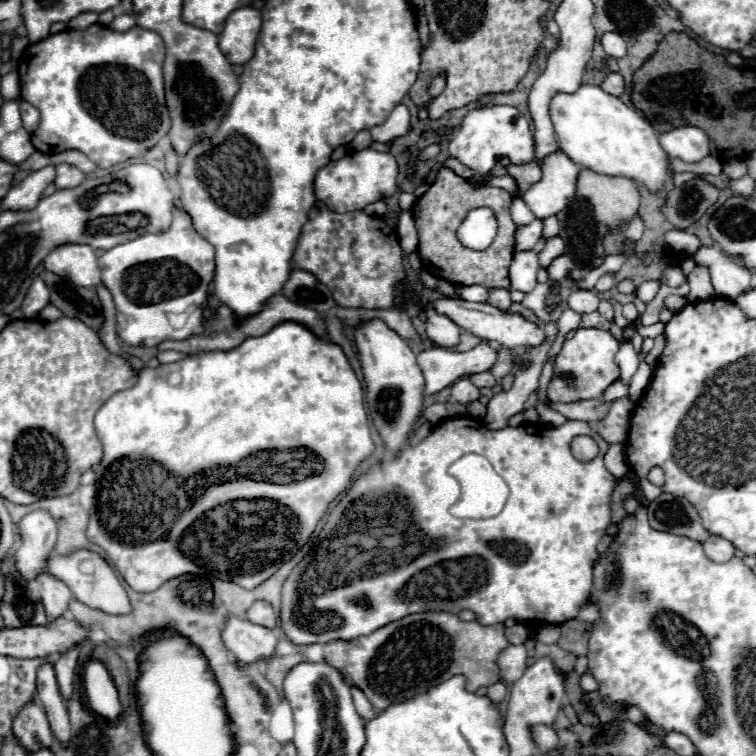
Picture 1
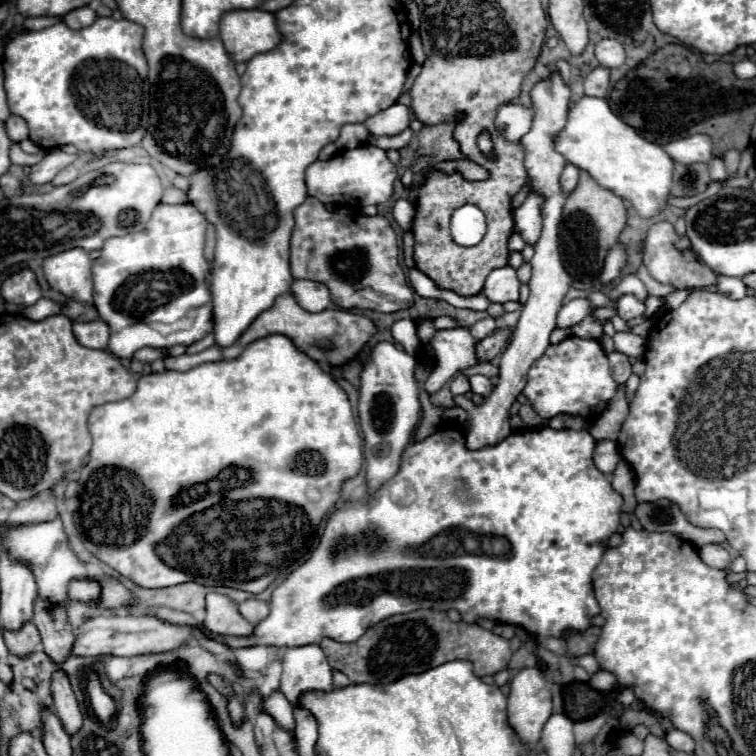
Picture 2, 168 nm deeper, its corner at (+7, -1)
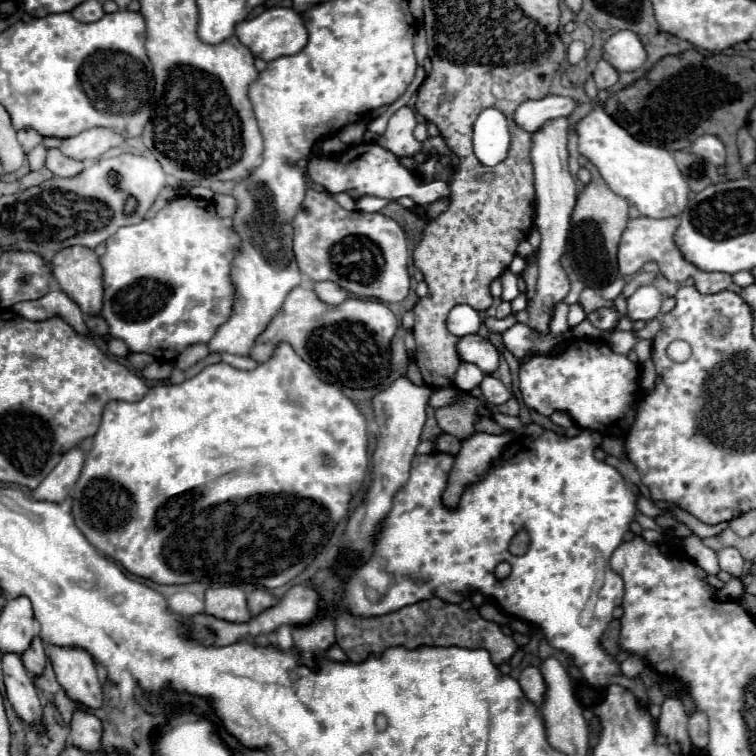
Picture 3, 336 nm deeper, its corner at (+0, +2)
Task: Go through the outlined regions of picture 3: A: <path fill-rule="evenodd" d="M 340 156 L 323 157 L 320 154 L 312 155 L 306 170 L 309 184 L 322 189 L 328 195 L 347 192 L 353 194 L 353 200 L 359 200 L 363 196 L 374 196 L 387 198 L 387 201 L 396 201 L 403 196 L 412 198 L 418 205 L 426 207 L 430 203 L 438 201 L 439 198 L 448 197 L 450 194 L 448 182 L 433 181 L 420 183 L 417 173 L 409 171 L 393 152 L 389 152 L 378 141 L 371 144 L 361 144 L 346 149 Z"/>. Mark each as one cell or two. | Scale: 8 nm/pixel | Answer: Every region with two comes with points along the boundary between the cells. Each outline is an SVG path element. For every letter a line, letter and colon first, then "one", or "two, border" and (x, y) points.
A: one

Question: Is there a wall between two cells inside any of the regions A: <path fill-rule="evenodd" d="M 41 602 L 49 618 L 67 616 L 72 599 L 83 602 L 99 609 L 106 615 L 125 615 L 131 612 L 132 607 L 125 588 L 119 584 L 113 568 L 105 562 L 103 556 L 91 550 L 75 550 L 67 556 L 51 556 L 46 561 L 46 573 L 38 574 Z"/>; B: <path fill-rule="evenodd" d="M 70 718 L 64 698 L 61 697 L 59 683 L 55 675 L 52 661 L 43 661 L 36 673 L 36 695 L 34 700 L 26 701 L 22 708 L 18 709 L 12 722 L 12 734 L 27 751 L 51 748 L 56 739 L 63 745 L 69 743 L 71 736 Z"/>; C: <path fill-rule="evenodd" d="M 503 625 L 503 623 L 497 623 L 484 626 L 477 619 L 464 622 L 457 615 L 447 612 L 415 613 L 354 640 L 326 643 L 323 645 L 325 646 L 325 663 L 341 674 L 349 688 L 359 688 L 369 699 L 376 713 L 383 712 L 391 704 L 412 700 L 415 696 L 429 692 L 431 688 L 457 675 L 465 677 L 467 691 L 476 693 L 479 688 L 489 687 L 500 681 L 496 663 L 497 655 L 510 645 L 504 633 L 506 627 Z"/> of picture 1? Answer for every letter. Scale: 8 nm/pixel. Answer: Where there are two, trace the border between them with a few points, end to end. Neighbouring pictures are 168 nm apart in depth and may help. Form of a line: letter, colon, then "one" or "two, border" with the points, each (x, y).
A: two, border (46, 573), (50, 573), (60, 579), (74, 598)
B: two, border (34, 698), (42, 706), (55, 739)
C: one

